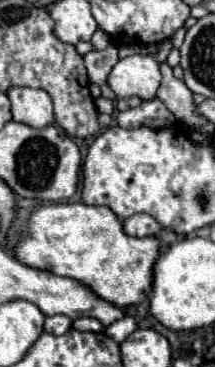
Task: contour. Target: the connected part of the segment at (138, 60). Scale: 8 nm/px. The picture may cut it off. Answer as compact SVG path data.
M129 55L119 59L109 75L107 85L111 91L121 97L141 97L143 101L153 99L161 83L159 65L151 55Z

